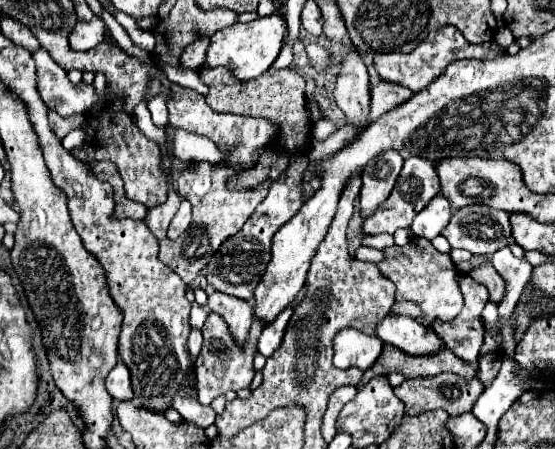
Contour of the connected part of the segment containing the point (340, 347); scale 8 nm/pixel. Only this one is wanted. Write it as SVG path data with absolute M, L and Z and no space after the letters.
M341 329L337 337L333 339L333 365L339 369L359 367L369 369L377 357L383 351L383 341L377 341L377 337L365 335L357 329Z

